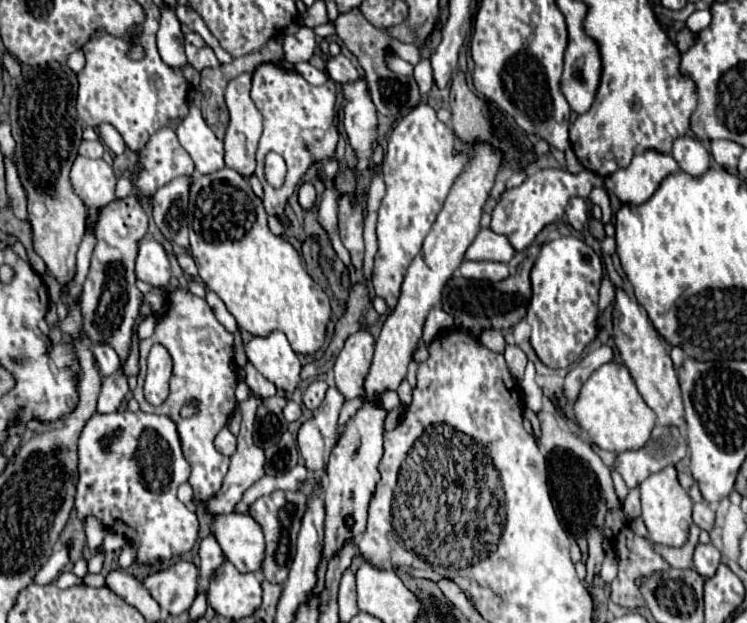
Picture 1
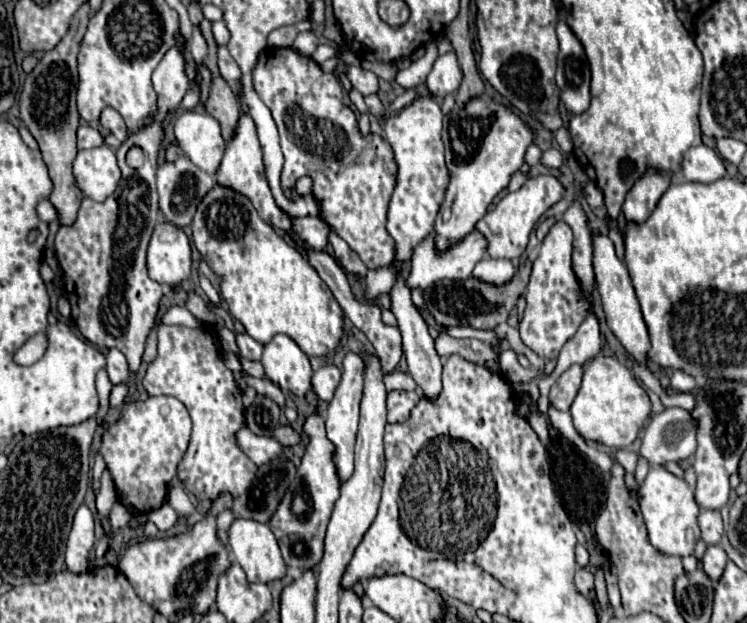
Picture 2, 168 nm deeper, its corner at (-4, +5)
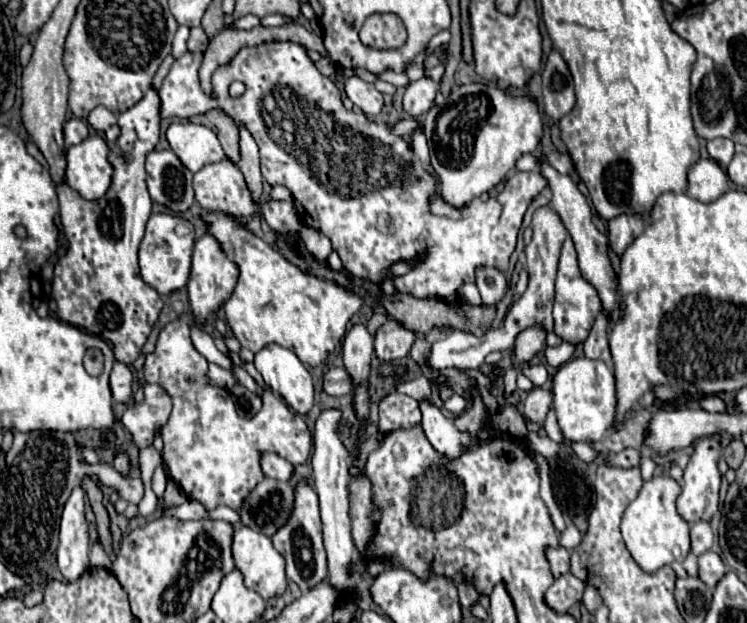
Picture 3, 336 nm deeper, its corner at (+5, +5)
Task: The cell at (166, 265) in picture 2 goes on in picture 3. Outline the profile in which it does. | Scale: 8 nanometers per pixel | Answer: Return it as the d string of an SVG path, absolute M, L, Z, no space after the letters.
M153 214L147 222L145 236L139 246L139 266L141 278L153 286L159 294L167 296L187 284L191 272L191 252L193 252L193 226L191 222L175 214Z

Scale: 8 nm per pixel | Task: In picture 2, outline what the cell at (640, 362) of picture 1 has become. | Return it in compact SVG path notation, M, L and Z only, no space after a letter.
M592 234L592 246L594 246L592 266L594 266L596 286L598 286L602 304L604 304L608 326L612 328L616 338L622 342L622 346L624 346L624 350L628 354L632 354L638 362L646 362L646 352L650 348L650 338L648 338L648 328L646 328L642 312L640 312L638 298L634 294L634 286L632 286L628 268L618 260L618 256L614 252L614 244L612 244L612 240L608 236Z

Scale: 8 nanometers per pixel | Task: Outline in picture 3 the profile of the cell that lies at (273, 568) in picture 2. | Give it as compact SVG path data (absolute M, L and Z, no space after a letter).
M237 526L235 532L233 532L233 560L235 560L237 570L241 570L241 574L245 578L245 586L255 590L257 594L261 594L265 600L285 592L285 586L287 586L285 560L273 548L269 536L265 536L261 532L255 532L247 526Z

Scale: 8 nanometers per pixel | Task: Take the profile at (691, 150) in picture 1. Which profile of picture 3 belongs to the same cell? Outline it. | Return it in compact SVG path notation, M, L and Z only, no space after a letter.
M699 158L687 172L687 194L697 200L711 202L727 190L727 174L711 158Z

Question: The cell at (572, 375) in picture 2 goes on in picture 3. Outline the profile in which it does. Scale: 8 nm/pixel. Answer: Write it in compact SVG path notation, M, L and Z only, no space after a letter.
M533 388L523 404L523 412L529 420L537 422L537 424L543 424L545 422L545 416L549 412L553 404L553 392L551 390L545 390L545 388Z

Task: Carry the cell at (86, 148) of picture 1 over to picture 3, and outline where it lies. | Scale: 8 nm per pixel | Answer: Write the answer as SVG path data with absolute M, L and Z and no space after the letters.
M71 118L71 120L65 124L63 134L65 134L65 144L67 144L67 146L81 144L81 142L89 136L89 124L87 124L87 120Z

